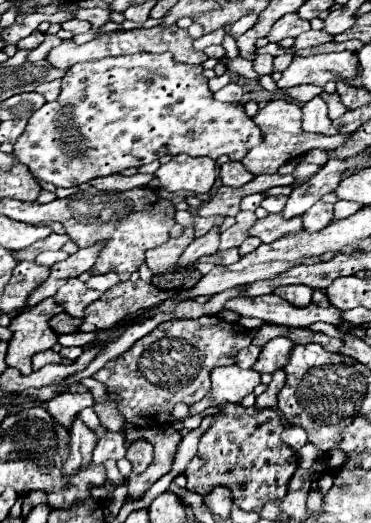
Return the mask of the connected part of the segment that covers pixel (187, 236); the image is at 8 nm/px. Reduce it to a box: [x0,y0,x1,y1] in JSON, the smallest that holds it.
[146,226,194,276]

